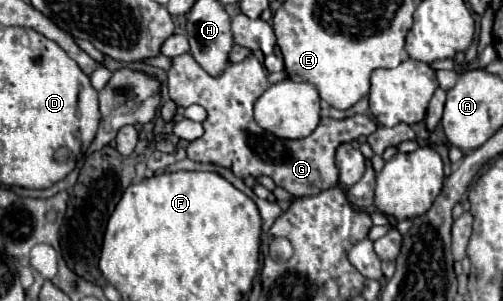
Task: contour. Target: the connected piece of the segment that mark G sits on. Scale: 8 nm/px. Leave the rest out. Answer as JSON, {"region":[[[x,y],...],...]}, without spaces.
{"region":[[[183,53],[183,55],[171,59],[167,87],[169,87],[169,97],[179,107],[187,107],[191,103],[197,103],[197,105],[205,107],[205,111],[207,111],[207,119],[203,121],[203,129],[205,129],[203,137],[191,141],[187,145],[187,157],[189,159],[199,161],[199,163],[215,163],[215,165],[227,167],[241,179],[245,179],[247,175],[253,175],[253,177],[267,175],[275,181],[275,185],[285,187],[295,197],[311,197],[311,195],[317,195],[317,193],[327,191],[331,187],[343,187],[343,185],[339,185],[339,169],[335,165],[337,147],[341,143],[351,143],[361,135],[369,135],[377,129],[377,123],[371,117],[353,115],[353,117],[347,117],[347,119],[341,119],[341,121],[331,119],[331,117],[323,117],[321,123],[317,125],[317,129],[309,137],[303,137],[303,139],[279,139],[273,133],[263,131],[253,119],[253,103],[269,87],[269,81],[267,81],[267,69],[263,67],[263,63],[257,61],[255,55],[245,57],[241,63],[227,65],[221,75],[213,77],[193,59],[191,53]]]}

